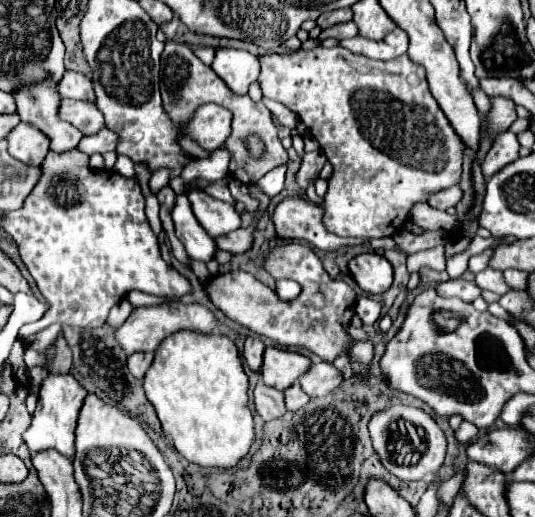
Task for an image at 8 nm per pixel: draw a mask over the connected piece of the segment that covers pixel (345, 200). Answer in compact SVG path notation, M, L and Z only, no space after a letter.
M316 47L310 51L294 51L294 53L286 51L282 55L278 55L278 53L266 55L266 57L260 57L260 63L262 63L262 73L260 73L258 81L262 85L264 97L278 101L284 107L288 107L290 111L294 111L300 117L300 121L310 129L310 133L316 137L316 141L320 143L320 149L324 151L326 159L334 167L334 173L328 179L328 191L324 195L324 207L326 207L324 225L330 233L336 233L340 237L392 237L396 231L402 231L406 227L406 217L410 215L410 209L416 201L426 201L430 193L452 187L460 181L464 145L462 145L460 137L454 133L454 129L450 127L440 105L432 99L424 69L418 63L414 63L412 59L408 59L408 55L402 55L402 57L392 59L392 61L372 61L372 59L362 57L362 55L354 55L342 47L332 47L332 49Z

